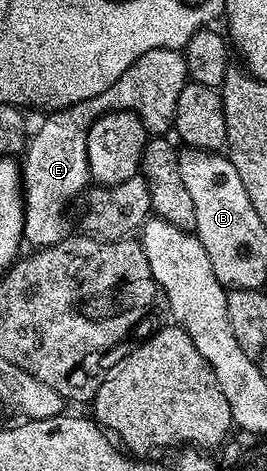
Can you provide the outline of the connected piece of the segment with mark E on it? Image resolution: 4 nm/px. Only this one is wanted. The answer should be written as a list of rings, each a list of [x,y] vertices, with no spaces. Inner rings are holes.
[[[156,48],[152,52],[144,52],[144,56],[131,64],[128,72],[124,72],[112,88],[104,88],[100,96],[51,111],[45,117],[47,119],[35,134],[33,131],[22,158],[25,208],[22,235],[31,249],[50,247],[68,236],[64,210],[68,202],[83,189],[82,194],[92,182],[88,168],[88,132],[94,121],[102,114],[111,114],[113,110],[130,110],[146,125],[151,135],[165,135],[174,125],[176,100],[180,100],[180,92],[184,92],[189,76],[186,55],[182,50]]]

